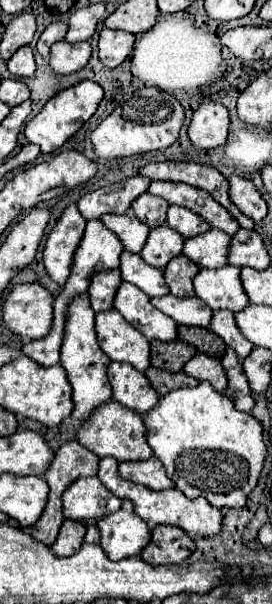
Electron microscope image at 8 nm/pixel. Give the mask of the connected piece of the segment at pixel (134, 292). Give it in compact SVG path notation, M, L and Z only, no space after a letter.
M122 283L120 291L116 293L114 307L122 313L122 317L136 327L140 333L144 333L150 341L172 341L176 339L178 323L164 315L162 311L156 311L150 303L150 297L134 287L132 283Z

